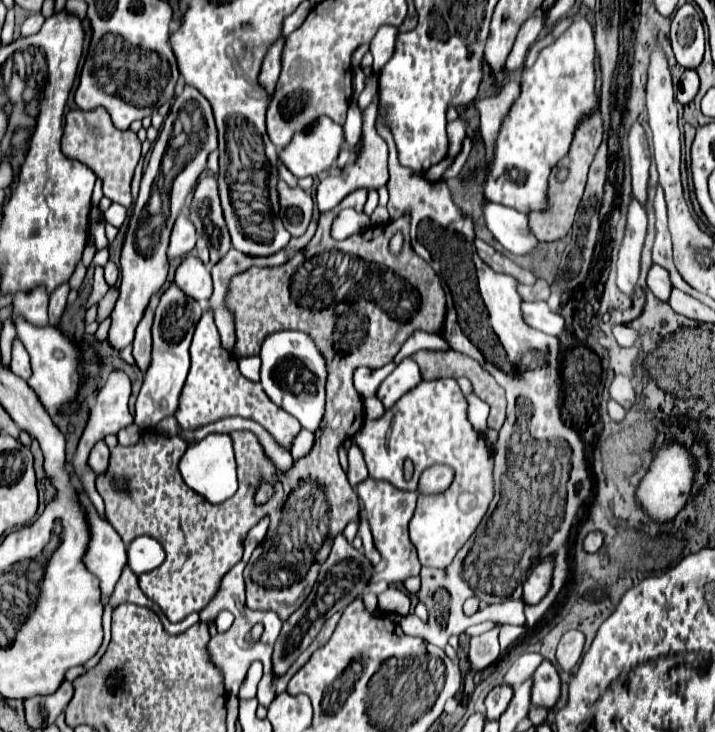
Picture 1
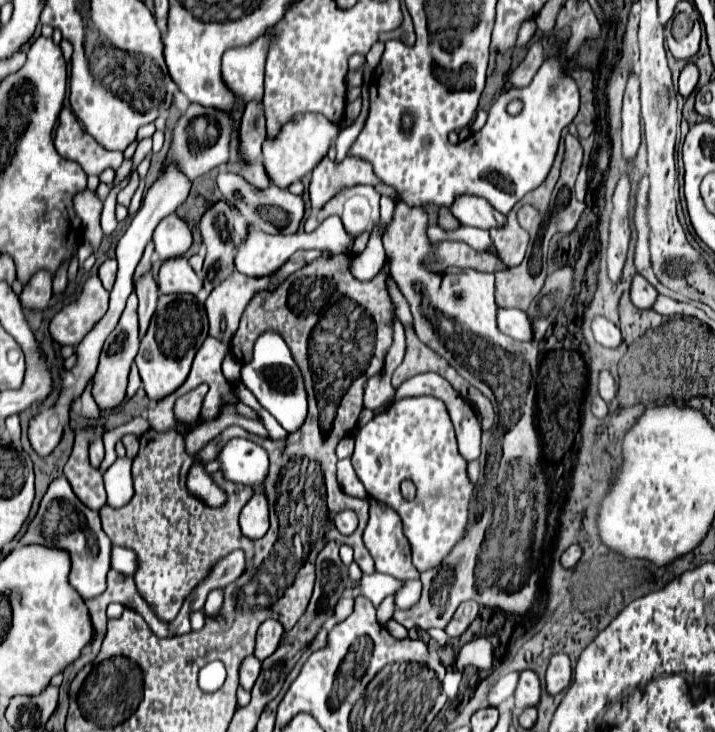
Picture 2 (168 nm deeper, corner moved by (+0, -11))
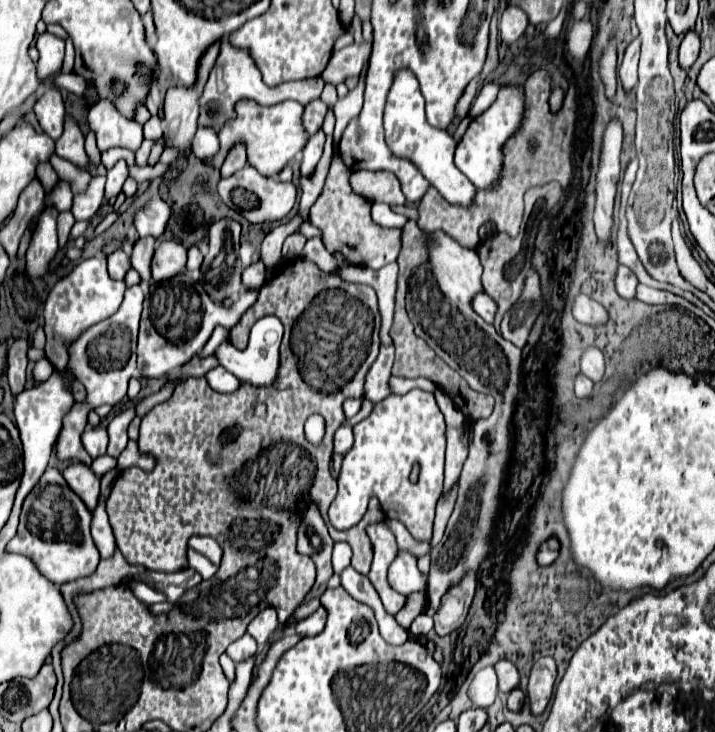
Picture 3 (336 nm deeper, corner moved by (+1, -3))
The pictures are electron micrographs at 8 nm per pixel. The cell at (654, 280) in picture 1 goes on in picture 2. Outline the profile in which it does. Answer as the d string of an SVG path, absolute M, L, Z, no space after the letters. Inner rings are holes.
M635 274L633 282L631 282L631 302L637 308L651 308L651 304L653 304L655 298L657 298L655 288L643 276Z

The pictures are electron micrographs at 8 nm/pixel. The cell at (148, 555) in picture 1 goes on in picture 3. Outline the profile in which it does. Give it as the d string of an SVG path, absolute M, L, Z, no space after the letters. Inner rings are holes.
M100 500L96 510L94 510L94 518L92 518L92 538L96 542L96 548L100 552L102 558L112 556L112 552L118 550L118 544L114 540L110 522L108 522L108 515L104 510L104 502Z

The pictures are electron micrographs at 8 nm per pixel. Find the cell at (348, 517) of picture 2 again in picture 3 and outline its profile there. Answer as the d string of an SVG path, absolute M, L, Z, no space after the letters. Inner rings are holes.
M412 388L410 392L398 396L392 394L382 402L374 404L368 418L354 426L354 446L344 454L340 478L338 478L338 496L330 506L330 524L336 530L348 530L366 512L370 496L378 496L380 506L390 520L400 520L414 540L430 542L432 540L432 526L434 526L434 512L436 502L444 488L444 450L446 450L446 424L444 414L440 412L434 394L424 392L420 388ZM414 464L420 464L420 478L412 483L409 475Z

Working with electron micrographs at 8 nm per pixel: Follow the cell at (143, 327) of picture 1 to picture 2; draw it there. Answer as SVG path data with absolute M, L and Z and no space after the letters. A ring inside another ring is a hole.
M147 272L139 282L135 282L135 292L139 298L139 332L143 336L145 328L149 326L149 316L153 316L155 312L155 304L159 296L157 282L151 272Z

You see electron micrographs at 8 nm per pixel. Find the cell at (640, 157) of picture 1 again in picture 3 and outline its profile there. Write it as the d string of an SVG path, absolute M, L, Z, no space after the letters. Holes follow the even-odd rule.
M632 40L626 48L626 54L624 54L624 60L622 60L622 66L618 70L618 76L620 76L620 82L624 86L626 92L634 90L636 88L636 80L638 80L638 74L636 74L636 68L638 68L638 58L640 58L640 40Z

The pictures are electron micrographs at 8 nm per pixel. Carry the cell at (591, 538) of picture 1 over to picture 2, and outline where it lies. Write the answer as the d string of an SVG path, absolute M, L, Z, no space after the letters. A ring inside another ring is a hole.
M573 544L573 546L569 546L569 548L563 552L563 556L559 558L559 562L561 562L563 568L573 568L579 558L581 558L581 548L579 548L577 544Z

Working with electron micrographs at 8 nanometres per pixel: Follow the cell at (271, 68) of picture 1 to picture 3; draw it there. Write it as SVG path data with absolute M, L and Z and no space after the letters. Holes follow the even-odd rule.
M234 144L234 146L228 150L228 156L226 156L226 160L224 160L222 168L220 168L222 178L232 176L236 170L244 168L246 164L248 164L248 160L246 160L246 148L244 148L244 144Z

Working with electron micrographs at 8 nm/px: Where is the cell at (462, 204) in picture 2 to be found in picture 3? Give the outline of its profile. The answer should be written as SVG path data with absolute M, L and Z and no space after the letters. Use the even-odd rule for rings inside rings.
M400 70L394 78L394 84L388 94L386 110L384 110L384 132L386 132L386 144L396 156L412 160L418 170L424 174L426 180L450 202L462 208L470 208L474 204L476 188L472 182L464 178L464 174L454 164L454 148L456 140L448 130L432 128L424 114L424 96L418 88L418 80L410 70Z

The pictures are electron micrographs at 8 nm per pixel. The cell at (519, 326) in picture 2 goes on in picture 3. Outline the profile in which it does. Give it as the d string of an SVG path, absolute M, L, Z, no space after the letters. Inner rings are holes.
M480 292L474 300L472 300L472 308L488 322L488 324L494 324L494 316L496 316L496 302L488 296L488 294L484 294L484 292Z

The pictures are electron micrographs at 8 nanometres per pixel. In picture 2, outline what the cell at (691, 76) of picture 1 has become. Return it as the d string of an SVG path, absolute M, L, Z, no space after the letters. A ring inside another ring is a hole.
M689 60L679 76L679 94L683 98L687 98L693 92L693 88L697 86L697 80L699 80L699 68Z

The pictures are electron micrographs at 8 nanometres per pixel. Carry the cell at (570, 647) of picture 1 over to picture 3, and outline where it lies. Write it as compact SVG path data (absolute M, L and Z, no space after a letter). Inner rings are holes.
M552 656L536 660L528 682L528 698L534 714L542 714L546 710L552 698L554 682L556 682L556 662L552 660Z

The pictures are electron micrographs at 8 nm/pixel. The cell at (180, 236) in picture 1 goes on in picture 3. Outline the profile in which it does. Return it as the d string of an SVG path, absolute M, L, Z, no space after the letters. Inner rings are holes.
M152 198L144 208L140 208L136 212L134 226L142 238L144 236L160 238L166 232L170 214L172 214L172 210L162 198Z

